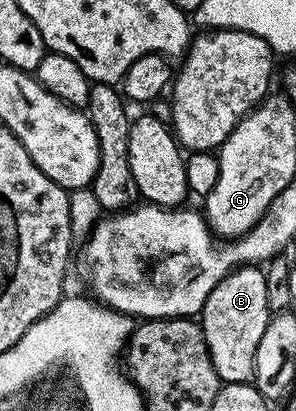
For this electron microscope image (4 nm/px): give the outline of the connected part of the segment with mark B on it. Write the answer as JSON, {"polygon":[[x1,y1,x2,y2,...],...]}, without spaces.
{"polygon":[[243,265,233,270,207,295,207,303,200,311,199,324,205,332,205,342,211,355,211,363,222,382,252,382,255,367,255,351,263,331,267,331,271,314,267,303,265,269,255,265]]}

